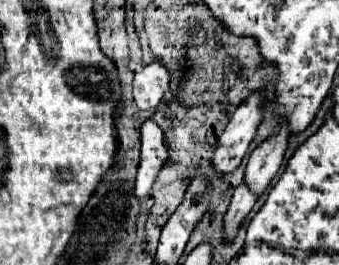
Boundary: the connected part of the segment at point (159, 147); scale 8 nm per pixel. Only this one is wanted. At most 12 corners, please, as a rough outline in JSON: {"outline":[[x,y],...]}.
{"outline":[[141,127],[141,161],[135,195],[151,193],[167,161],[163,129]]}

